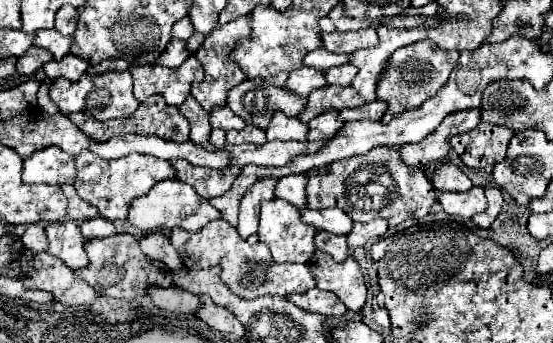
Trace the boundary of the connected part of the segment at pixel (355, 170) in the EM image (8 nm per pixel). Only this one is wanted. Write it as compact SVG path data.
M375 147L365 155L331 163L325 173L313 171L307 177L307 209L321 211L327 207L339 207L353 221L371 221L375 217L383 217L389 221L389 227L397 227L405 219L429 215L433 205L439 201L437 189L425 171L405 165L399 151L389 147Z

